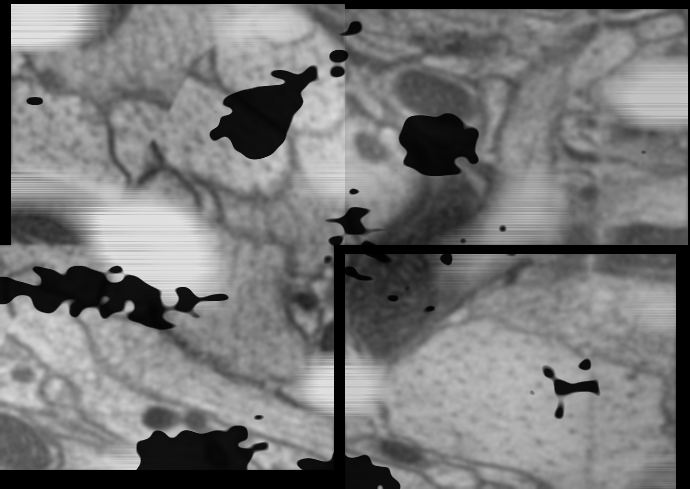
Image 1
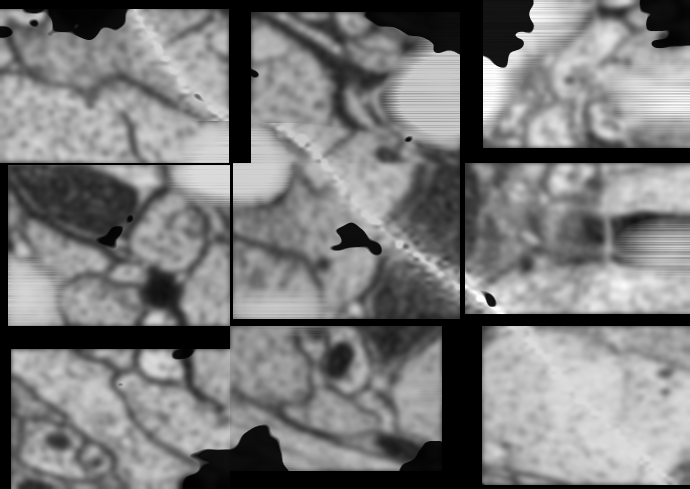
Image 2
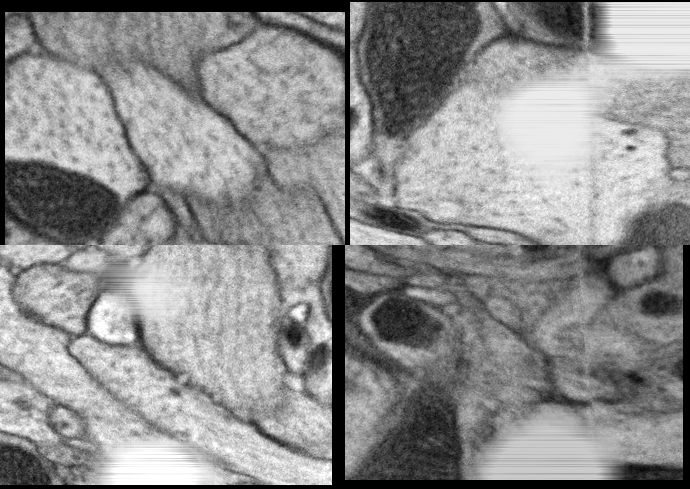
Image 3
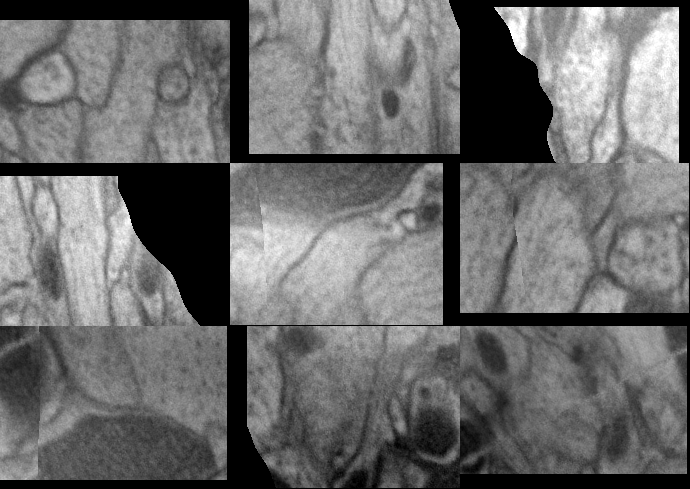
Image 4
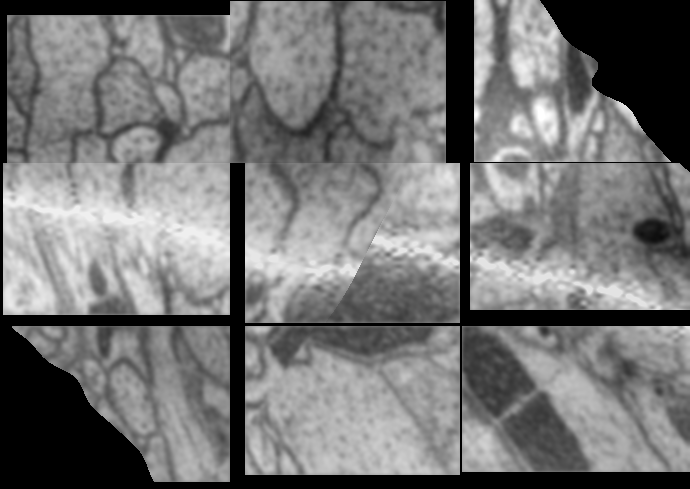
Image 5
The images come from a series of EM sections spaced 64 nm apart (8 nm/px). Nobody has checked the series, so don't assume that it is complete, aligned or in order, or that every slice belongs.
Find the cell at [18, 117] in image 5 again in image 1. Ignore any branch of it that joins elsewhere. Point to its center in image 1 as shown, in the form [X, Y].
[16, 383]

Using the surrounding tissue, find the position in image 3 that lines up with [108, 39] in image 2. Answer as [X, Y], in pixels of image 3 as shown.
[132, 30]

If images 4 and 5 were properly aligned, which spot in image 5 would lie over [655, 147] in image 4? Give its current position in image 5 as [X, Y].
[403, 19]

